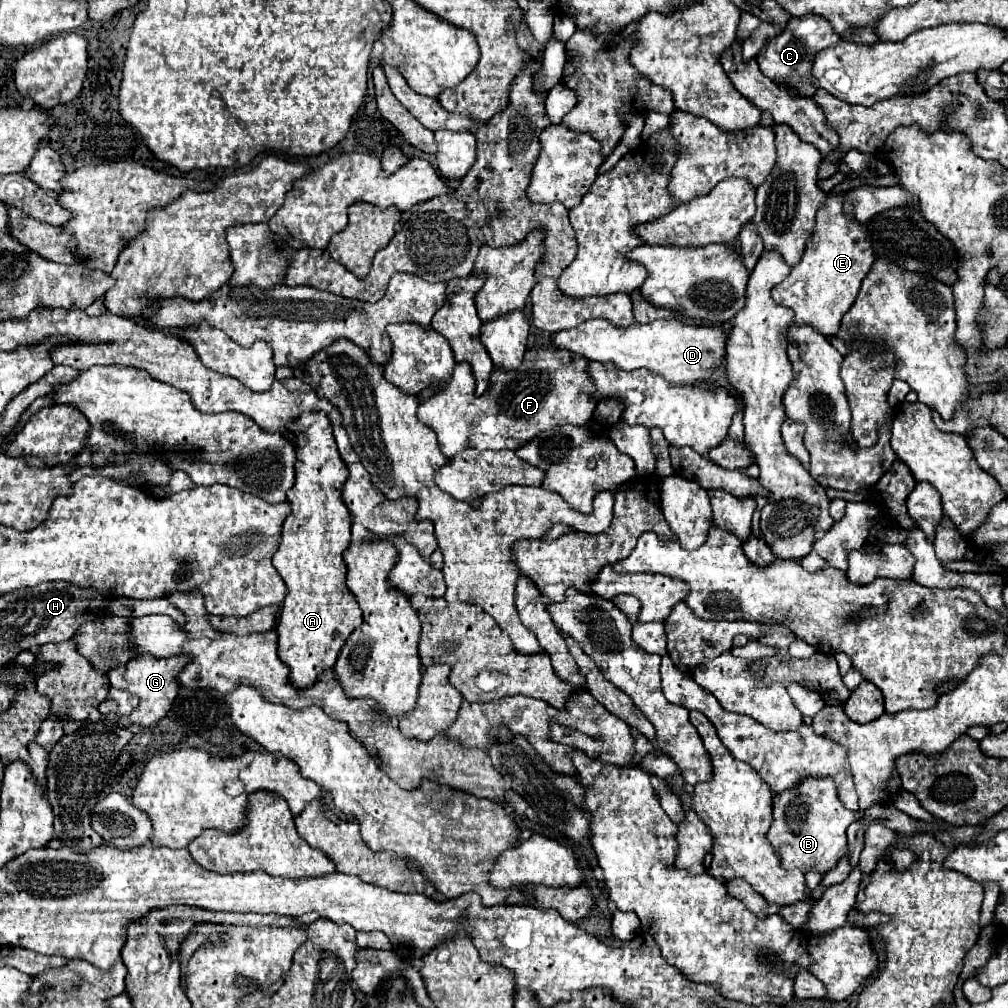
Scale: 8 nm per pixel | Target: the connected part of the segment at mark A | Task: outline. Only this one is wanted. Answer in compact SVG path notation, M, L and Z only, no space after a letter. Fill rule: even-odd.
M302 413L296 421L292 421L290 429L294 435L292 445L296 449L296 465L294 465L296 483L288 491L288 503L292 511L284 521L282 543L272 559L276 571L280 573L288 589L276 631L278 631L278 657L290 667L292 685L298 689L306 689L320 677L320 671L336 663L336 657L342 645L346 643L348 633L352 633L362 623L362 611L356 605L356 599L352 597L350 589L346 587L348 569L342 559L342 551L350 545L352 519L348 507L340 497L340 489L348 479L348 469L344 469L344 461L340 461L336 441L332 437L332 425L326 413Z

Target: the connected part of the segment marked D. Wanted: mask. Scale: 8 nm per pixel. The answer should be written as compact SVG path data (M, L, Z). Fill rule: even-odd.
M590 319L580 327L552 335L552 343L556 347L572 349L574 353L586 355L590 361L614 363L624 371L644 367L656 375L662 375L670 385L694 385L708 381L708 377L724 365L726 341L728 333L716 325L688 325L678 319L660 319L648 325L636 323L626 329L618 329L604 319Z

